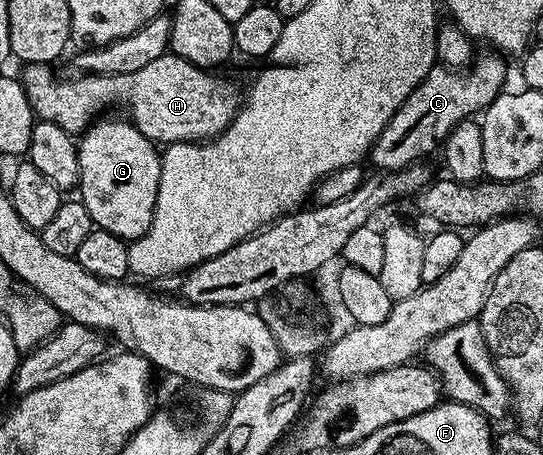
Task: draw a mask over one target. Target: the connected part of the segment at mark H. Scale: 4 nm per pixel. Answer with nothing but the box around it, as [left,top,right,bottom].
[21,53,241,143]

